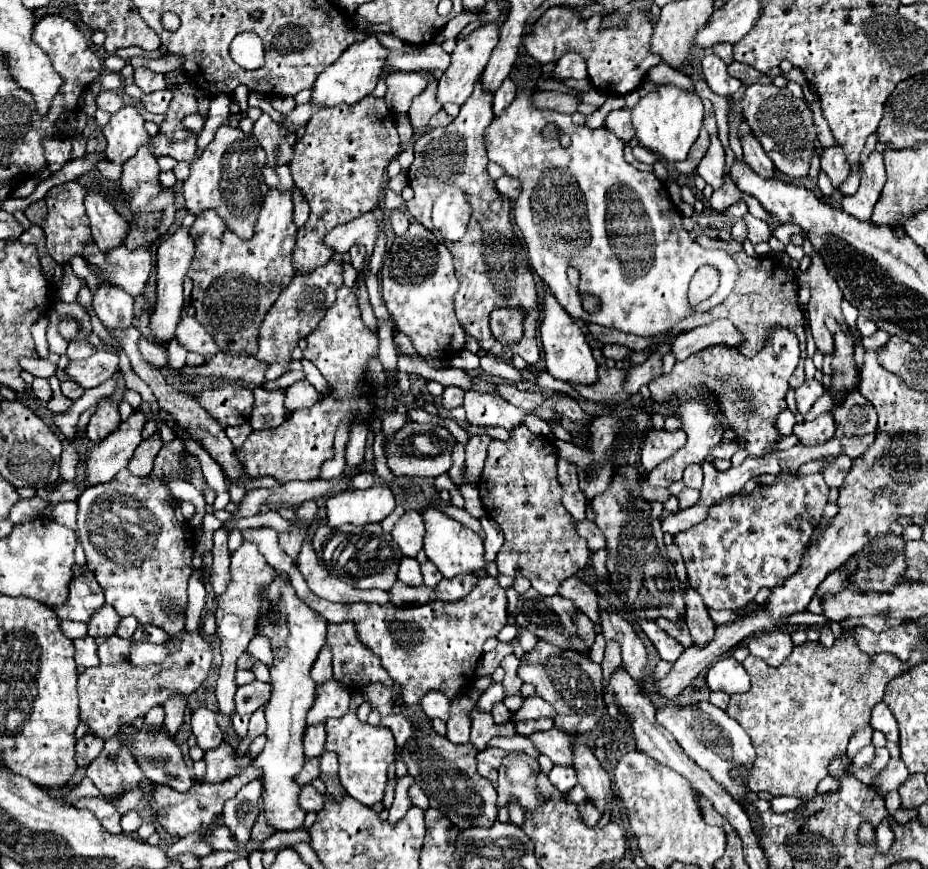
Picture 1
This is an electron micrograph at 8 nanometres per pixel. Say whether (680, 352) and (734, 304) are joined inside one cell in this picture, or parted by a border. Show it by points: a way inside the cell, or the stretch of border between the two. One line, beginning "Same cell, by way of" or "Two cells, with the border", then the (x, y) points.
Two cells, with the border (668, 342), (682, 332), (693, 330), (701, 325), (708, 325), (713, 321), (723, 318), (734, 323), (742, 338), (744, 338), (744, 342), (735, 348)

